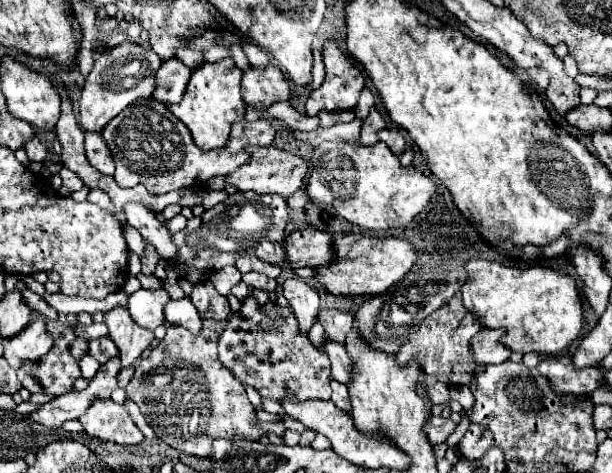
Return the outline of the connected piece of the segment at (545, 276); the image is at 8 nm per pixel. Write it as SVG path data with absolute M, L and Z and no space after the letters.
M468 261L466 263L468 281L461 287L462 299L468 299L468 309L476 313L476 319L484 327L500 327L504 335L500 343L506 345L514 353L538 353L538 355L554 355L566 349L580 337L582 331L582 303L578 297L578 289L572 277L562 275L558 271L546 267L532 267L532 269L512 269L504 267L496 261Z

